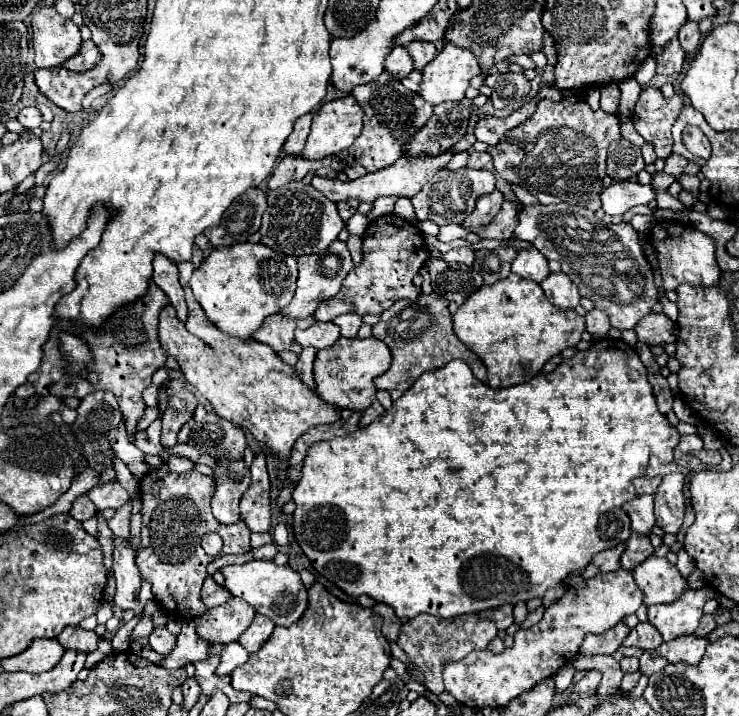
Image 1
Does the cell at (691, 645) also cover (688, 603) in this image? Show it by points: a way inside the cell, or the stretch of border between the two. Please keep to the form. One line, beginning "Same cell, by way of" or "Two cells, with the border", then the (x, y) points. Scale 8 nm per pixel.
Two cells, with the border (663, 642), (673, 641), (674, 639), (680, 638), (682, 635), (694, 634)

